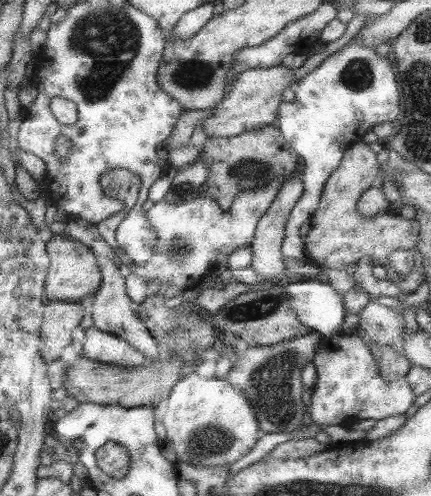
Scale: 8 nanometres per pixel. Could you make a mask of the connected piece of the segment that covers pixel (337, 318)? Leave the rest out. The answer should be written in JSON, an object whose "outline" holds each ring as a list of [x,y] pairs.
{"outline":[[[296,281],[285,286],[284,295],[299,323],[325,337],[341,329],[345,316],[342,296],[330,284],[319,281]]]}

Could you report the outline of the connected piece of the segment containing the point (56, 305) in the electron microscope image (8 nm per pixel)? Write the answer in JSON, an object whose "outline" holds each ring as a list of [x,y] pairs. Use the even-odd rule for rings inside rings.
{"outline":[[[49,301],[44,305],[39,339],[41,339],[41,359],[43,363],[59,359],[59,354],[70,344],[71,330],[83,318],[83,307],[79,303]]]}

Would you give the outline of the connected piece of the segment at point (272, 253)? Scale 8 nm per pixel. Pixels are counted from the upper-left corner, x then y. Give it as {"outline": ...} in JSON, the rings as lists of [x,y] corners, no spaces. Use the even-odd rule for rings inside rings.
{"outline":[[[300,175],[293,176],[293,178],[289,178],[287,181],[284,180],[279,191],[276,193],[275,198],[273,198],[274,202],[272,203],[272,206],[259,218],[254,230],[253,238],[248,244],[248,247],[251,248],[251,254],[253,254],[251,255],[251,262],[248,267],[255,272],[256,276],[261,281],[268,281],[268,285],[279,281],[280,279],[278,279],[278,277],[281,272],[286,270],[280,251],[284,235],[284,225],[286,224],[291,208],[293,208],[301,194],[302,179],[300,178]]]}

